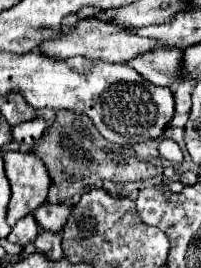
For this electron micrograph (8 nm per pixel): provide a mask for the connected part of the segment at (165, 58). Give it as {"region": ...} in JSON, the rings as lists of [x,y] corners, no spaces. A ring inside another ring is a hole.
{"region":[[[152,49],[146,51],[130,61],[126,61],[124,65],[132,67],[134,71],[138,71],[146,81],[150,81],[152,85],[168,85],[168,87],[176,87],[182,79],[182,51],[174,51],[174,49]]]}

